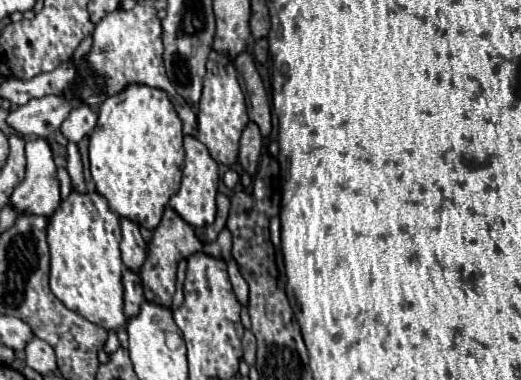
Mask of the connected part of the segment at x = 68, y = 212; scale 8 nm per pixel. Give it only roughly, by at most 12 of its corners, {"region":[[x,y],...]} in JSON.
{"region":[[98,191],[46,227],[50,289],[84,319],[126,325],[120,219]]}

